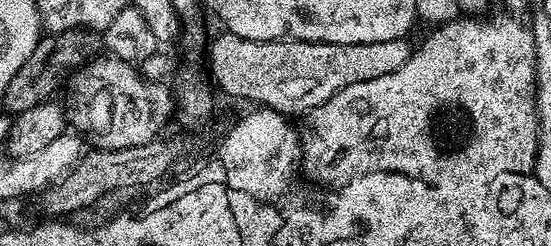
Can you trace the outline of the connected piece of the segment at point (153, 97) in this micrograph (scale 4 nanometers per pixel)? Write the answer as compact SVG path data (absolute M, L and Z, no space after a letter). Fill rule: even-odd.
M122 63L122 72L116 76L100 76L104 88L110 96L110 106L114 108L111 129L94 131L90 135L93 147L101 150L117 150L130 148L138 144L157 141L165 133L164 125L173 121L174 111L177 109L173 87L163 86L160 80L149 80L133 63Z

